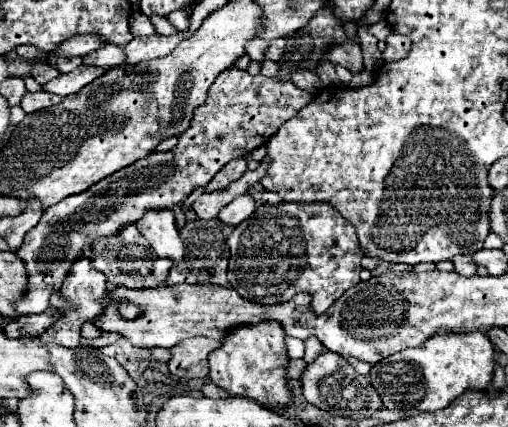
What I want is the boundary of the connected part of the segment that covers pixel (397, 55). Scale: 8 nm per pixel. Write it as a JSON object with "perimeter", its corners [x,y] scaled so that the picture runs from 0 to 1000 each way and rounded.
{"perimeter":[[[770,75],[762,84],[762,112],[754,122],[754,141],[758,145],[778,145],[778,141],[789,141],[805,126],[809,117],[809,94],[801,84],[789,84],[781,75]]]}

